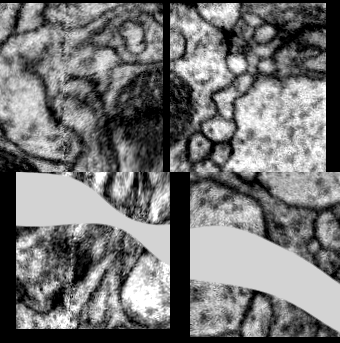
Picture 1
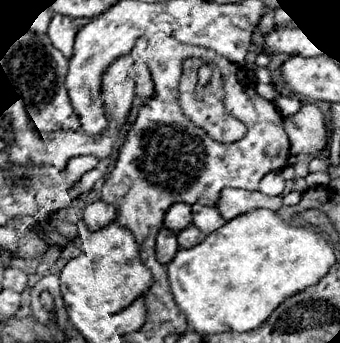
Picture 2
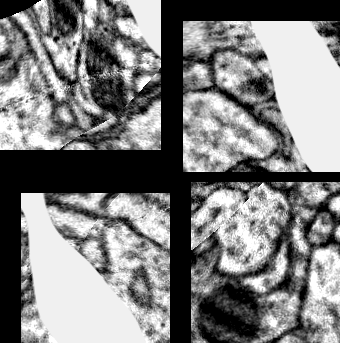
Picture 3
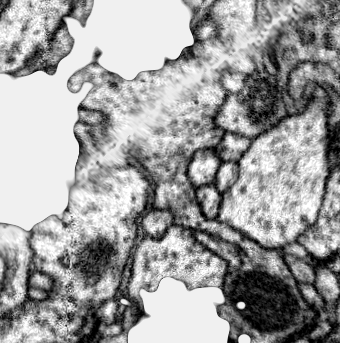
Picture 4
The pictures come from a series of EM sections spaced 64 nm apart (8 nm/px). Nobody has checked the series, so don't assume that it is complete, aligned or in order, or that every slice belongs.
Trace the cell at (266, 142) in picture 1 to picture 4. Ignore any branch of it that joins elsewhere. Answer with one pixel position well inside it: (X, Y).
(275, 193)

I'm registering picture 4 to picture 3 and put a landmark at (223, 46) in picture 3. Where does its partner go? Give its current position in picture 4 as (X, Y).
(214, 116)

